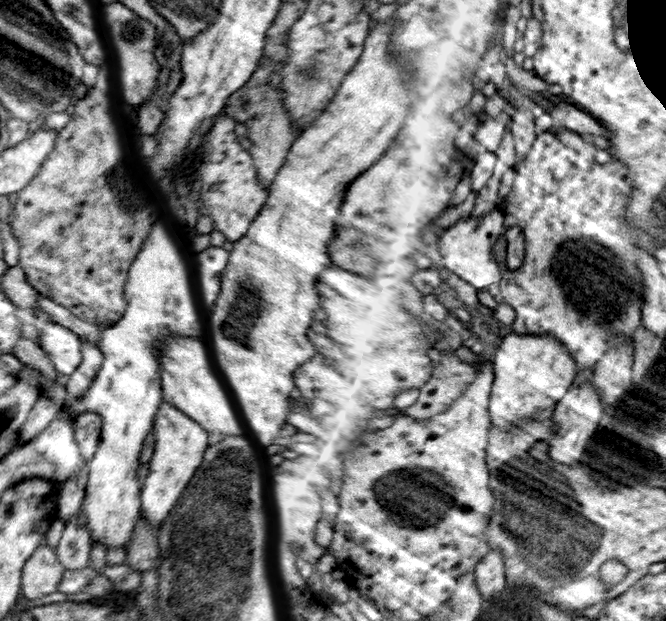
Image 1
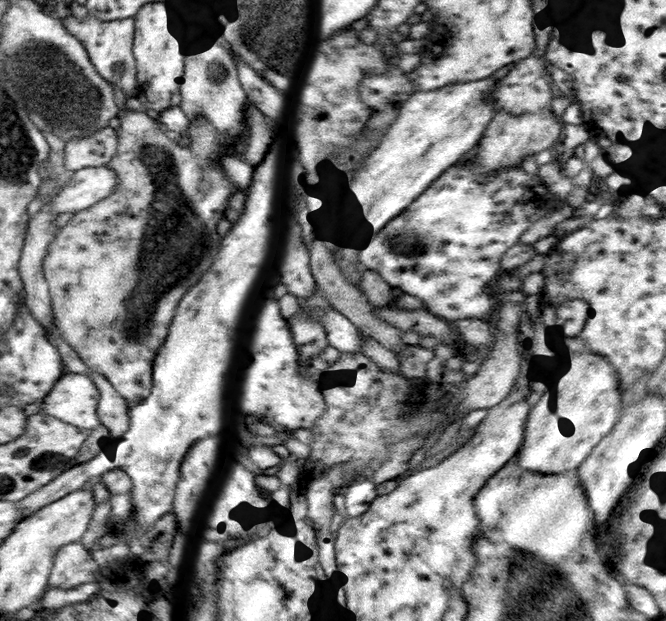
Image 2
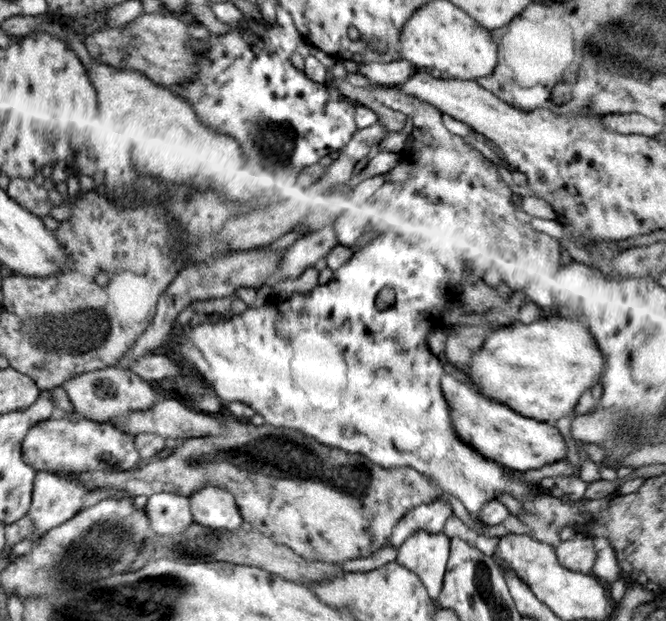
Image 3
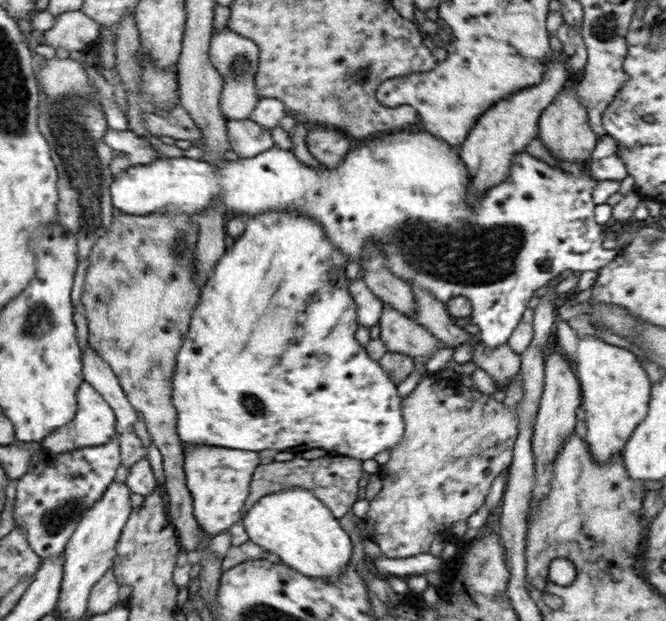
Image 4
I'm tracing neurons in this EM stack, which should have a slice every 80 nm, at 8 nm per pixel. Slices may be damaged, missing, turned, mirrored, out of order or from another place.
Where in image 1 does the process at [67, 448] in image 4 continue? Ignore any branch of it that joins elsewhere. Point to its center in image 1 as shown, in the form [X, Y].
[64, 348]

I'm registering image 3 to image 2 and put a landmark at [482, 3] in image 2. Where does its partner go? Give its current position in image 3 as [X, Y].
[14, 88]

